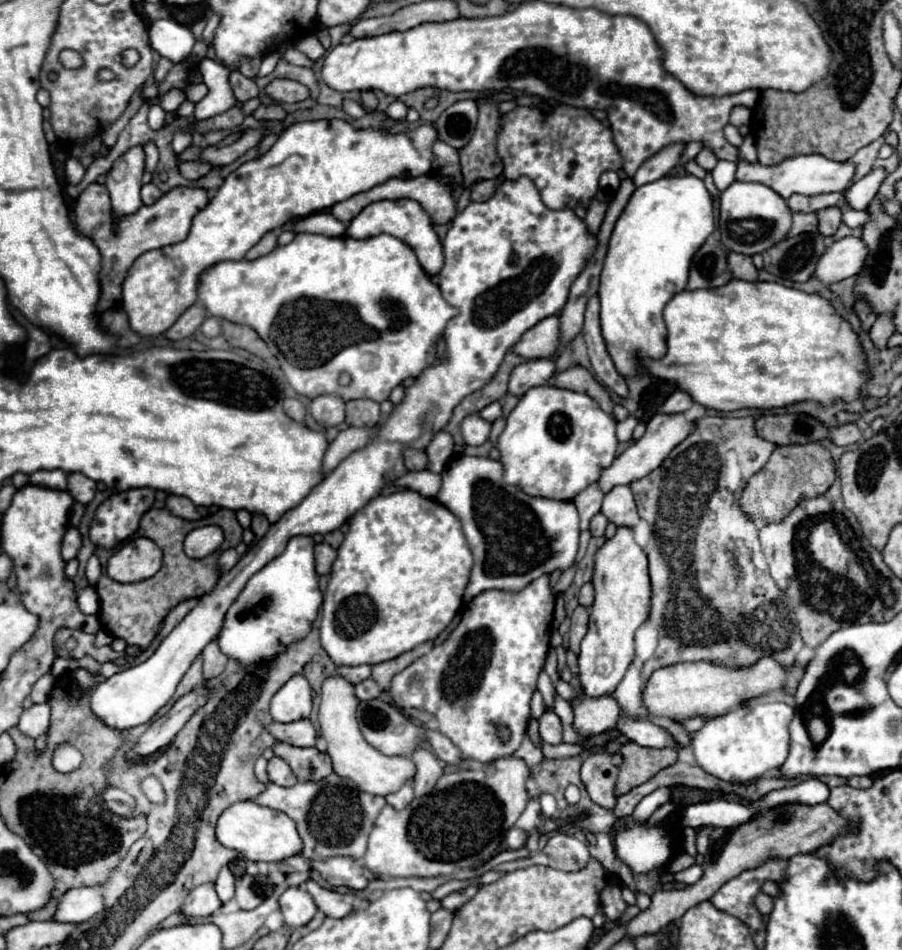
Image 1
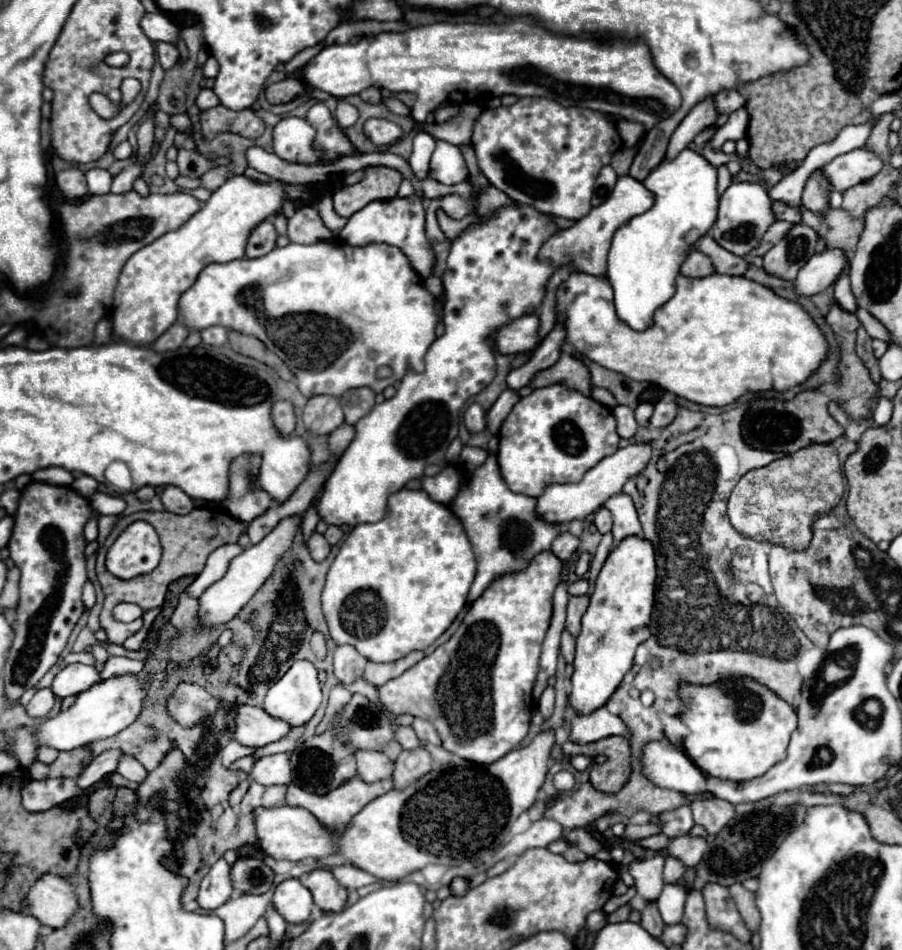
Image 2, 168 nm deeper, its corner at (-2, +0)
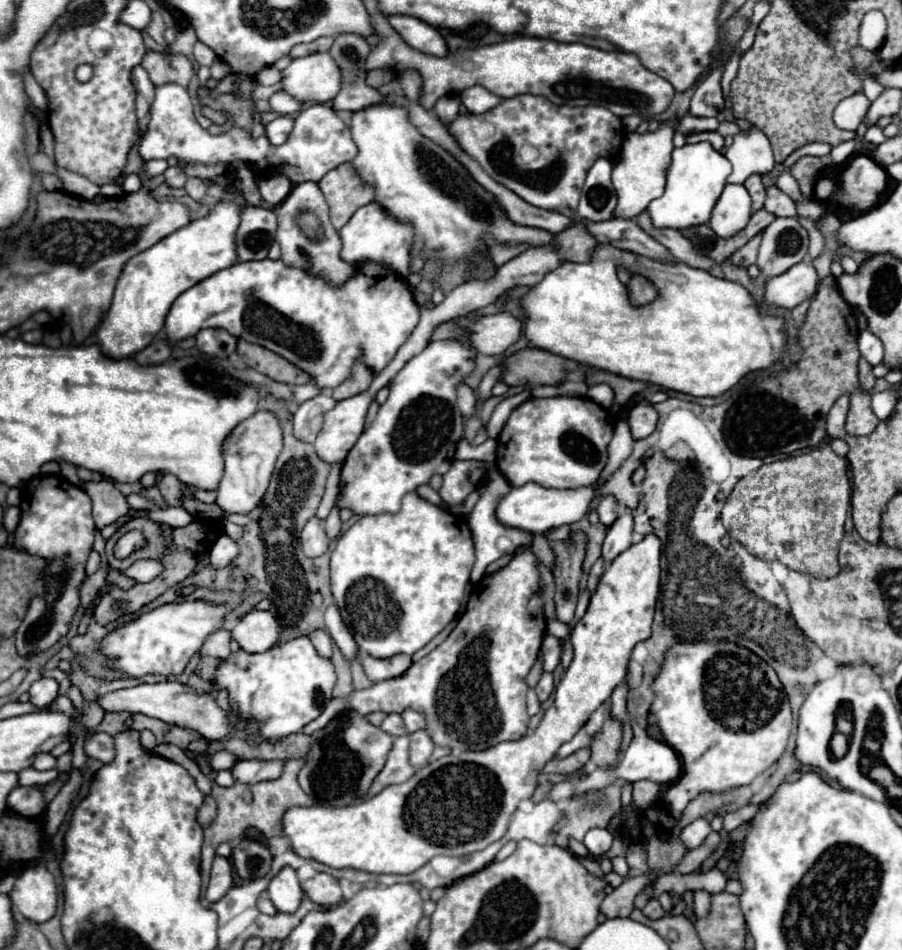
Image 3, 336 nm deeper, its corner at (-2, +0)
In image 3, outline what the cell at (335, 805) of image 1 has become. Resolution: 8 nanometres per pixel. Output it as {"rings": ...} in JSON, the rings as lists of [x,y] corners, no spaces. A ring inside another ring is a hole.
{"rings":[[[409,735],[395,737],[395,745],[389,753],[389,759],[387,759],[383,771],[375,777],[367,797],[377,795],[379,791],[383,791],[385,787],[389,787],[393,783],[407,781],[413,773],[415,773],[415,767],[409,763]]]}

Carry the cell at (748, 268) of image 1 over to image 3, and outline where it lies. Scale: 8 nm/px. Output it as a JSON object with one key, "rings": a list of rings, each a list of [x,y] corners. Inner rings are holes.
{"rings":[[[643,211],[641,215],[637,215],[635,221],[637,221],[637,225],[639,225],[649,237],[653,237],[655,241],[659,241],[677,261],[681,261],[681,263],[685,263],[685,265],[689,265],[689,267],[693,267],[693,269],[707,271],[707,273],[713,275],[713,277],[723,277],[721,267],[719,267],[717,263],[713,263],[711,259],[695,253],[693,243],[691,243],[689,239],[685,239],[677,229],[657,229],[657,227],[653,227],[647,211]]]}

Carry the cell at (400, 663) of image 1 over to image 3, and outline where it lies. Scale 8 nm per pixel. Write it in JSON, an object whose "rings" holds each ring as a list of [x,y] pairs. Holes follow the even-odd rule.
{"rings":[[[363,655],[363,669],[373,683],[399,677],[409,669],[409,665],[411,665],[409,655],[393,655],[389,659],[373,659],[371,655]]]}

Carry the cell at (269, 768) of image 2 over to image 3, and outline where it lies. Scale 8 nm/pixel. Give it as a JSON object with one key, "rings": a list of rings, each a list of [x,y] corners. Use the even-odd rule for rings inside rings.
{"rings":[[[237,761],[231,767],[235,783],[259,783],[277,779],[283,771],[283,761]]]}

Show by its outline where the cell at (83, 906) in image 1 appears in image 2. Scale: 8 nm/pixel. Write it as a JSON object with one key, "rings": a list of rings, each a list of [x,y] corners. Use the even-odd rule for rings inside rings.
{"rings":[[[43,875],[29,891],[25,905],[25,913],[39,919],[41,925],[57,929],[65,927],[75,917],[79,911],[79,897],[67,879]]]}

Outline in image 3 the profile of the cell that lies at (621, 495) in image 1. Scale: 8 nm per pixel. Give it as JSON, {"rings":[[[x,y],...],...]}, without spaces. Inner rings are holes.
{"rings":[[[629,509],[623,511],[623,515],[609,527],[609,533],[603,541],[603,559],[605,565],[609,565],[619,553],[623,553],[627,547],[631,547],[631,535],[633,535],[633,517]]]}

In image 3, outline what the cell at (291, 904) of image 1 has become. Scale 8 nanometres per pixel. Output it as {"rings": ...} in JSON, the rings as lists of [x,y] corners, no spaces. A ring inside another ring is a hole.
{"rings":[[[283,867],[269,883],[267,887],[267,895],[273,901],[275,909],[281,913],[293,913],[297,911],[301,897],[303,897],[303,889],[299,885],[297,873],[291,867]]]}

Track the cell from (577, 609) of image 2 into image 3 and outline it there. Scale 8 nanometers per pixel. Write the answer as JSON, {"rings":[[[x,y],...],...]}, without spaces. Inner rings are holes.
{"rings":[[[579,529],[579,531],[569,531],[569,537],[563,541],[555,541],[555,539],[547,539],[547,541],[555,553],[553,577],[555,577],[557,619],[569,623],[573,619],[575,605],[577,605],[581,565],[587,547],[587,533]]]}

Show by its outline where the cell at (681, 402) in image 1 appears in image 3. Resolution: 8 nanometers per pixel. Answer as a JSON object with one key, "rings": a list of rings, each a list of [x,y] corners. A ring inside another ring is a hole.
{"rings":[[[637,403],[635,407],[631,407],[627,413],[627,425],[631,429],[633,439],[643,439],[651,435],[655,431],[657,419],[659,419],[657,411],[647,403]]]}

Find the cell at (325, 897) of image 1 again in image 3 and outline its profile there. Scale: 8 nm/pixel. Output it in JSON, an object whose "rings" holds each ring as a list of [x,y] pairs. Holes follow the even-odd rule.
{"rings":[[[317,873],[315,877],[307,879],[301,883],[305,895],[317,903],[317,905],[335,905],[339,903],[343,897],[341,897],[341,885],[335,877],[327,875],[327,873]]]}

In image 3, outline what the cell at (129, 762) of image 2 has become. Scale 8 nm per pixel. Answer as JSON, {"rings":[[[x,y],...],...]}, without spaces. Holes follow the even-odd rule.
{"rings":[[[93,733],[85,739],[85,753],[87,757],[99,759],[103,763],[113,761],[115,749],[113,749],[113,737],[109,733]]]}

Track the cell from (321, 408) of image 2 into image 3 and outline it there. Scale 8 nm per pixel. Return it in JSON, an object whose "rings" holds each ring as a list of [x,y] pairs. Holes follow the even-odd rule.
{"rings":[[[321,393],[301,403],[293,415],[293,435],[297,435],[297,439],[301,441],[313,443],[317,433],[321,431],[323,413],[329,411],[333,405],[335,405],[335,399],[331,397],[331,393]]]}

